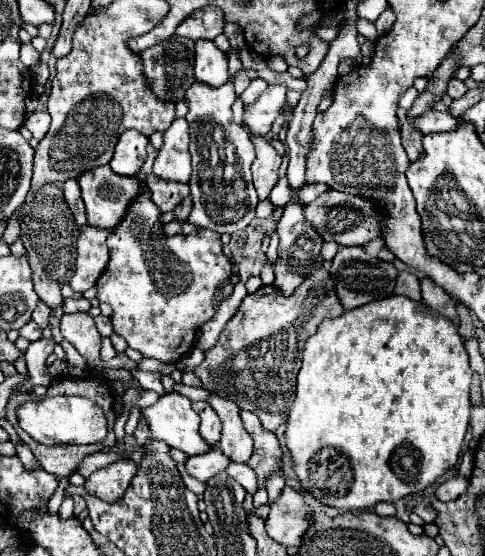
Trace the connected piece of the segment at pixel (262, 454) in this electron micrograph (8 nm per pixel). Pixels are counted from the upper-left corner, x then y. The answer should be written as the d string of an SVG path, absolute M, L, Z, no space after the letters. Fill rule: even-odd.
M241 411L241 419L243 419L247 433L253 437L253 455L247 461L247 465L257 473L257 479L259 479L259 491L253 497L255 507L259 507L259 505L267 503L267 491L265 491L263 483L273 471L281 471L283 453L281 453L275 433L263 429L259 423L259 417L255 413Z

